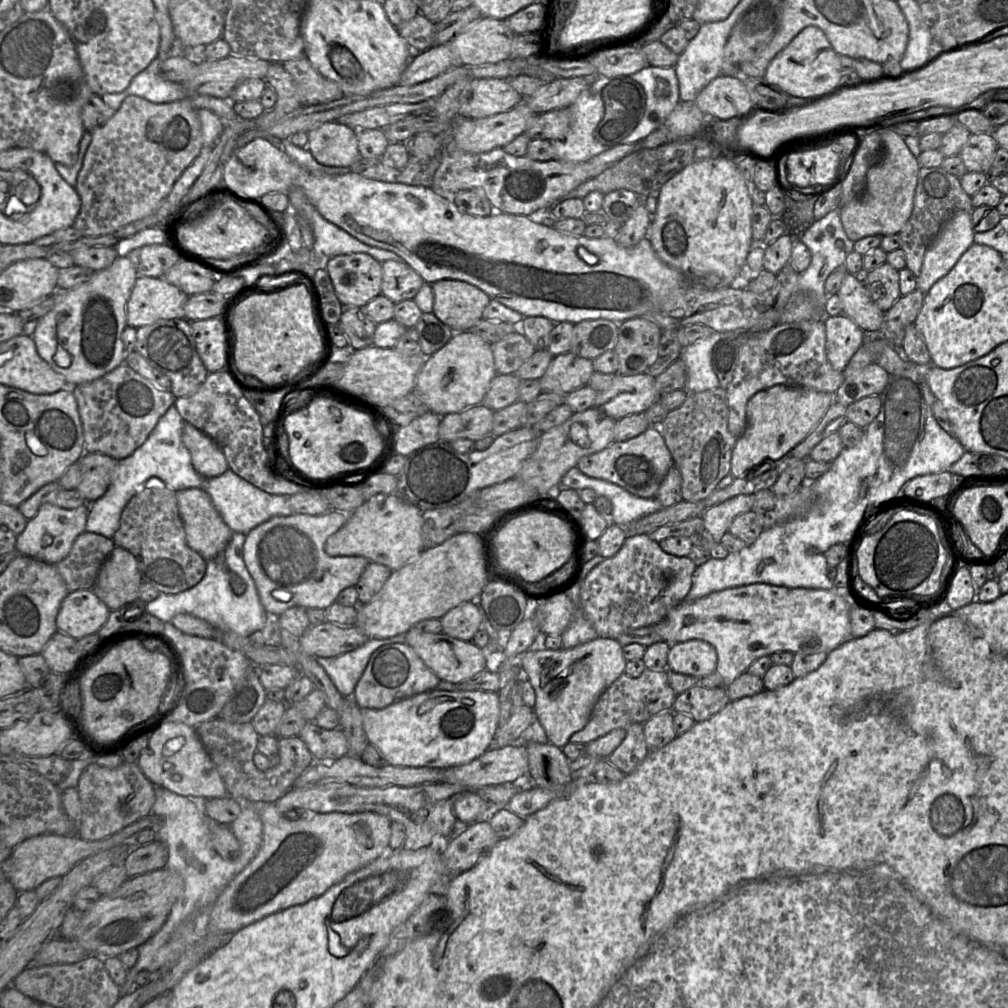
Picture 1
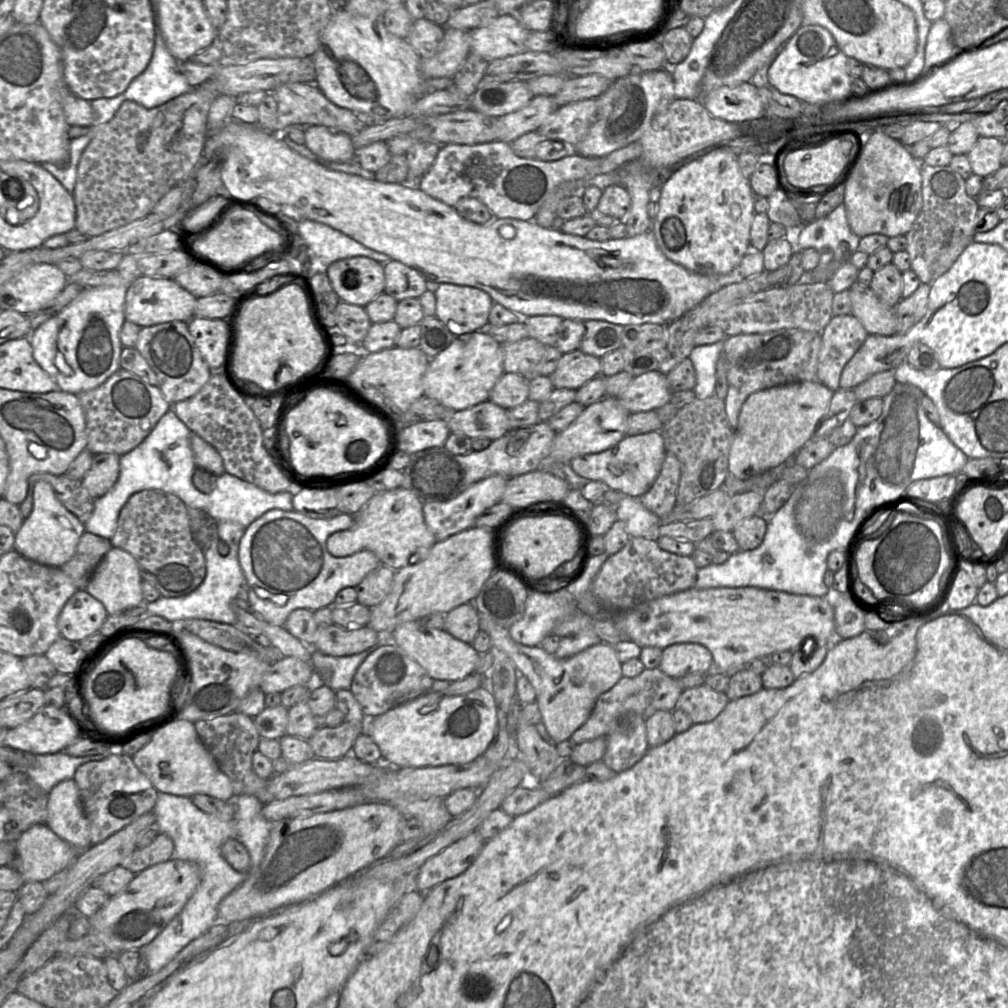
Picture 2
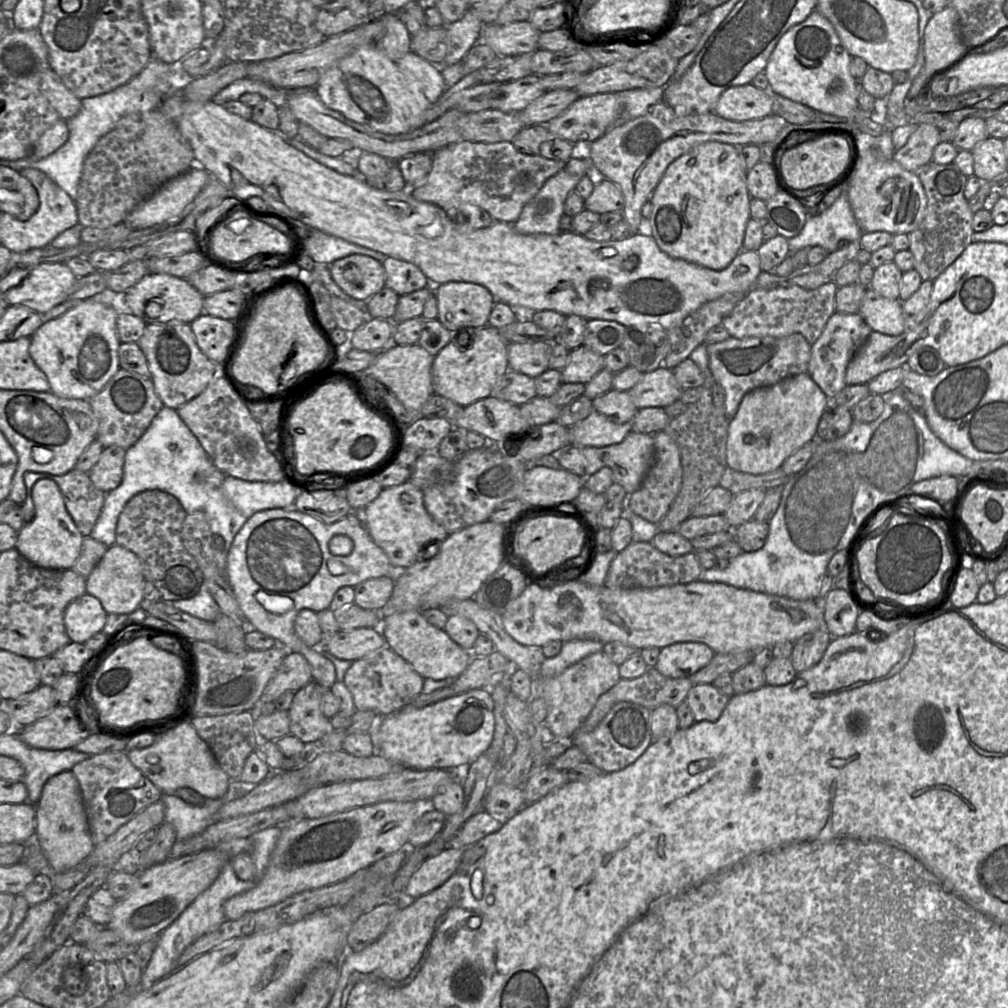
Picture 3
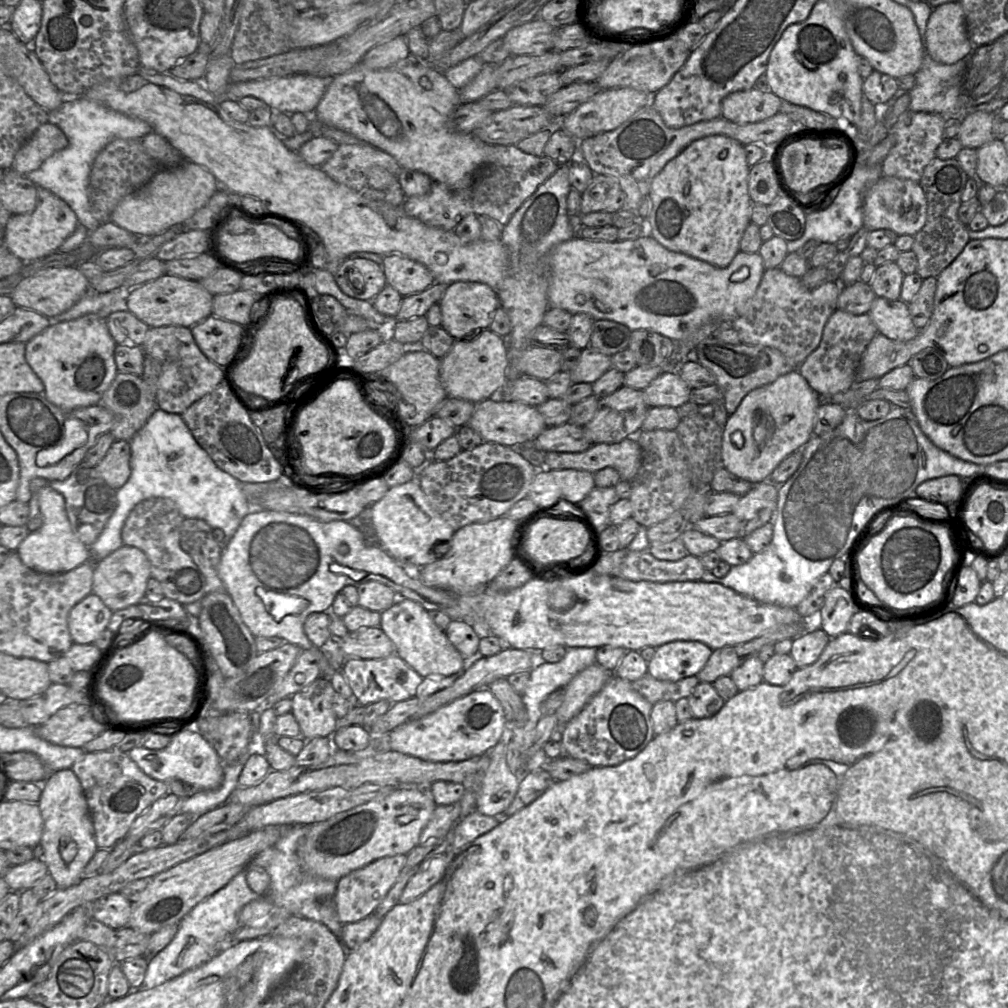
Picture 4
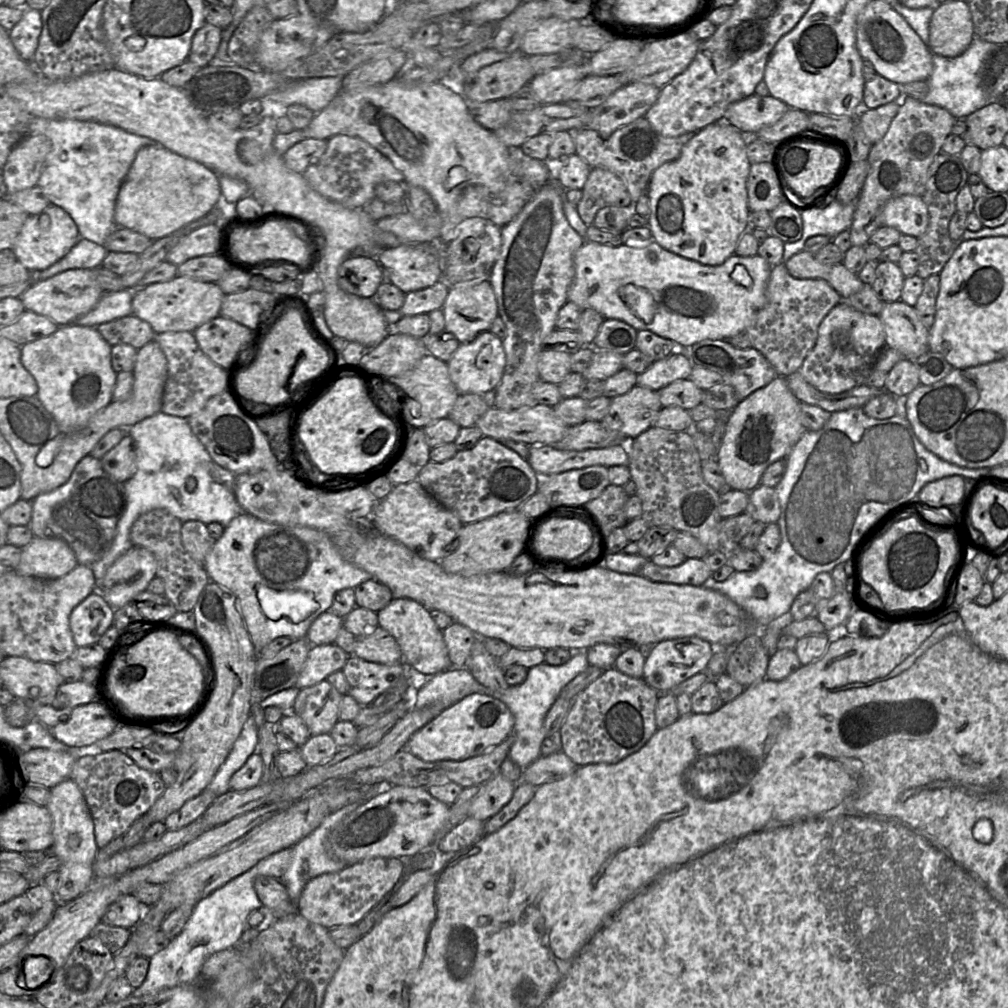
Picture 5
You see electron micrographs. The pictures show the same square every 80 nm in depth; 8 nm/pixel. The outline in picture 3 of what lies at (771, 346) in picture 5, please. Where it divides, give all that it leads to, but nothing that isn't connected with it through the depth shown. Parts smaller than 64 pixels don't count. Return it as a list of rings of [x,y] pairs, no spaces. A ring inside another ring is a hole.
[[[829,282],[814,290],[806,290],[800,286],[752,289],[723,319],[721,325],[731,337],[737,339],[766,336],[780,338],[798,333],[813,345],[829,318],[836,312],[835,296],[838,288],[835,282]]]

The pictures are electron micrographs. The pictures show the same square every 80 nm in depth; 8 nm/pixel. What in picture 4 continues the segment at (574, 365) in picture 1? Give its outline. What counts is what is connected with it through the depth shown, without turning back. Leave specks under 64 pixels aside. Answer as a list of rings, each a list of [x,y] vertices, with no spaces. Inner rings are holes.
[[[590,347],[581,350],[579,361],[570,373],[572,384],[594,383],[612,367],[611,356]]]

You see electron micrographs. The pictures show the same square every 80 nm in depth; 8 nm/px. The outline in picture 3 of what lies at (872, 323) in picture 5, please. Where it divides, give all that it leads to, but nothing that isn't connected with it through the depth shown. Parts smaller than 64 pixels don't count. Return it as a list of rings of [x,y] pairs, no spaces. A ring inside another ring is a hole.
[[[836,311],[827,321],[822,334],[812,345],[807,374],[829,399],[833,399],[847,386],[845,382],[847,366],[872,331],[859,313],[848,314]]]

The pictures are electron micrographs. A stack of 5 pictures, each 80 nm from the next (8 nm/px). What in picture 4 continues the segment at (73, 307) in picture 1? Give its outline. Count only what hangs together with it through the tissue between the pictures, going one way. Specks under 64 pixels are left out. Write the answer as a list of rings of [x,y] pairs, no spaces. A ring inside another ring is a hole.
[[[95,314],[51,323],[25,344],[25,359],[41,379],[43,394],[64,410],[97,405],[118,373],[114,360],[116,343],[109,333],[106,318]]]

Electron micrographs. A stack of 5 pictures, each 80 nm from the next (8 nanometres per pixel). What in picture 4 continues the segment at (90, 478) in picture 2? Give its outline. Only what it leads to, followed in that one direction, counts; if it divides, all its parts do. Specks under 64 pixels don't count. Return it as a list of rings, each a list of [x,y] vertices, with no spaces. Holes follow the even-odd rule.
[[[116,440],[94,468],[110,487],[118,490],[131,475],[130,459],[130,441]]]

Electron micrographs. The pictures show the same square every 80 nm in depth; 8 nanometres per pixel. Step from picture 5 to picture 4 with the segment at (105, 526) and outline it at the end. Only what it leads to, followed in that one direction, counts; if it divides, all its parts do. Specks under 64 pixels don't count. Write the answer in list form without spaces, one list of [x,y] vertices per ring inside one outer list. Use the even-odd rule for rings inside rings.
[[[83,461],[63,481],[47,481],[41,478],[33,479],[30,483],[32,497],[28,502],[29,521],[26,525],[30,533],[40,529],[43,524],[37,492],[44,486],[54,489],[63,496],[72,531],[85,546],[90,548],[103,531],[117,507],[116,490],[110,487],[97,474],[94,467],[88,466]]]

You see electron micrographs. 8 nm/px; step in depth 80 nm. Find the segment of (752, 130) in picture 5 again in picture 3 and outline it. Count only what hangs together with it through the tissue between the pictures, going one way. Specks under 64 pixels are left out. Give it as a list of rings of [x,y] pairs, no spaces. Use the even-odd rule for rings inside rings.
[[[751,83],[724,91],[714,113],[732,121],[761,119],[772,114],[773,98],[770,90],[761,90]]]

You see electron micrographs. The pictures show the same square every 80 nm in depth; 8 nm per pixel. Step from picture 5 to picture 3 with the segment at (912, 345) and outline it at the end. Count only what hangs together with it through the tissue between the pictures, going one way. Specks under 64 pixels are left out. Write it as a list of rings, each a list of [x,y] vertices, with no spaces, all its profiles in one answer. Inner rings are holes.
[[[867,288],[858,313],[873,331],[898,336],[907,330],[902,303],[899,299],[888,299]]]

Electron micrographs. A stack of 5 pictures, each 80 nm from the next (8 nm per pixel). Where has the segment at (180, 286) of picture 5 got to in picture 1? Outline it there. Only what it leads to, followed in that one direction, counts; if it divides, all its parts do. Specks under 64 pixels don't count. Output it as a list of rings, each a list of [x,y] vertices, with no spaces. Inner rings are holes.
[[[138,276],[127,303],[127,325],[139,328],[158,320],[185,318],[188,297],[164,278]]]

